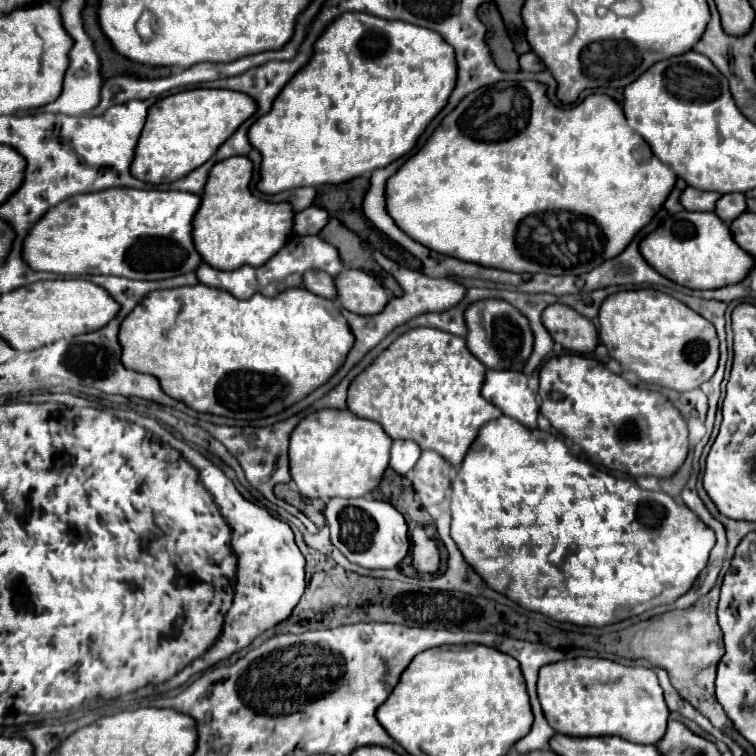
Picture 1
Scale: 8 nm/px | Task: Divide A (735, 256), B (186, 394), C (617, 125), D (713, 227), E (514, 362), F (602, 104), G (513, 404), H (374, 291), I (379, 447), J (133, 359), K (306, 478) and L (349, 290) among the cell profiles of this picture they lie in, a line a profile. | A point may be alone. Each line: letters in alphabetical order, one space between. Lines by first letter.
A D
B J
C F
E
G
H L
I K

